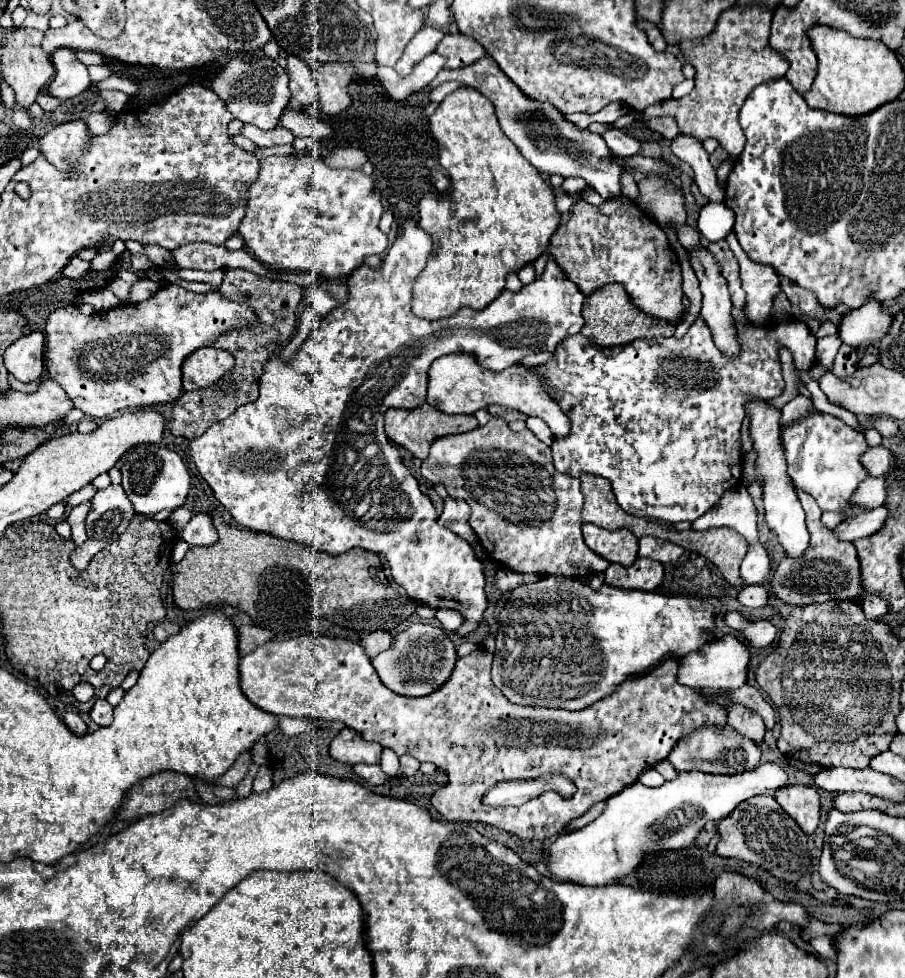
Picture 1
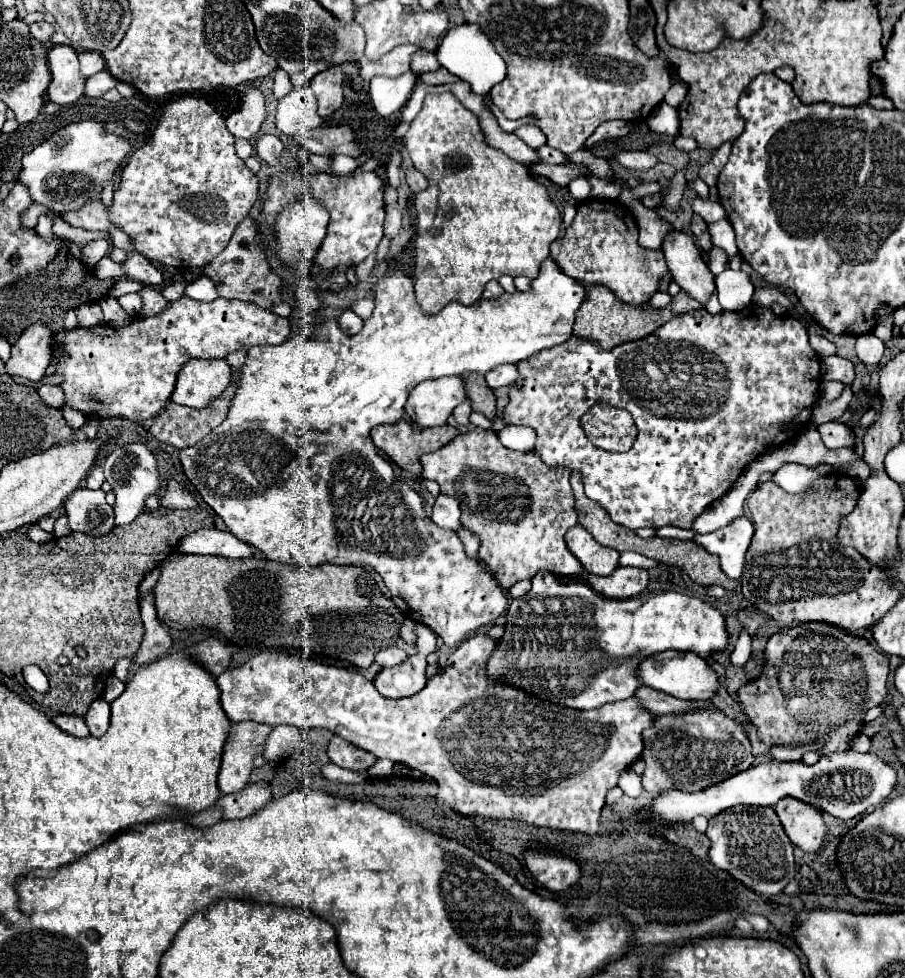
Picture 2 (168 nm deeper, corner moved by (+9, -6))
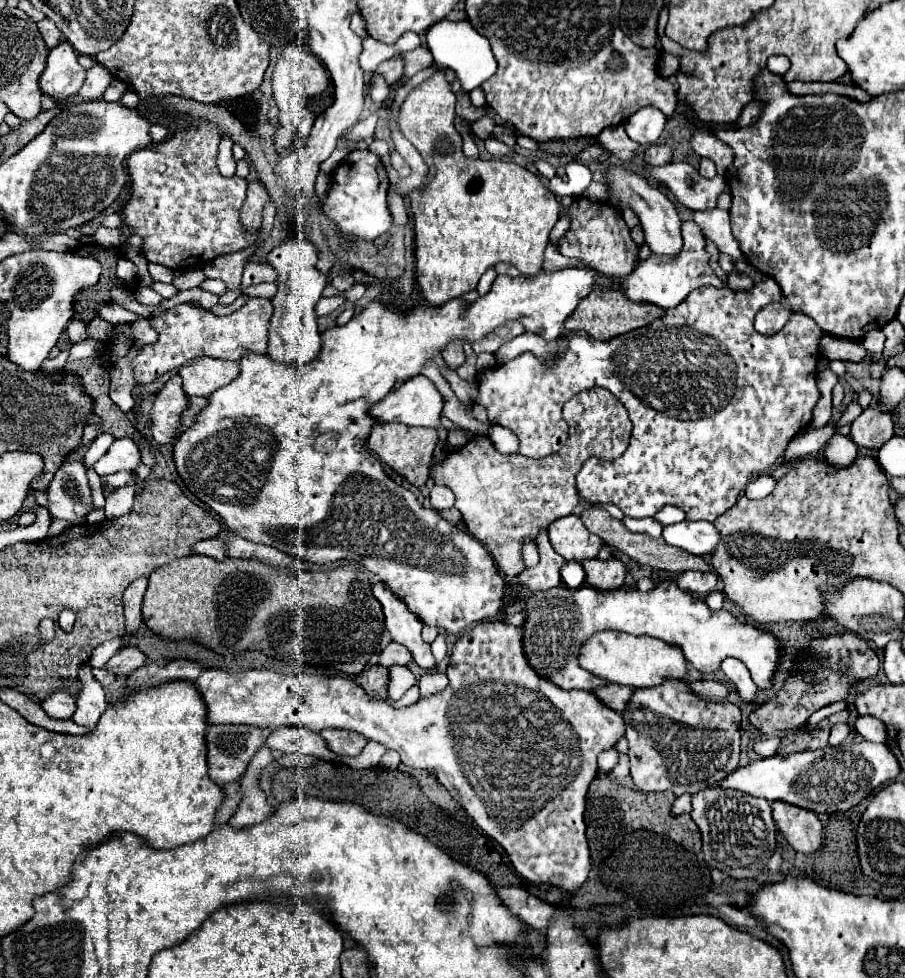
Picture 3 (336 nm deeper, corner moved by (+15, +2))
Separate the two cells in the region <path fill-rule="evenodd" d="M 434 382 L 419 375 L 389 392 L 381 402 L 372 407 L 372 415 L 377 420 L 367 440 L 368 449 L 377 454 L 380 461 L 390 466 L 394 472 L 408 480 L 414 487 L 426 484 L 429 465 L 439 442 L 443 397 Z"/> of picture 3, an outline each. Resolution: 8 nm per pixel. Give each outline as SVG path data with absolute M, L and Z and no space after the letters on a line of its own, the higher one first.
M419 375L405 382L389 392L381 402L372 407L372 415L380 423L402 423L405 426L432 427L440 429L441 412L443 406L443 397L439 390L434 386L434 382L424 375Z
M402 423L374 424L367 440L368 449L377 454L380 461L390 466L394 472L408 480L414 487L426 484L429 476L429 465L433 461L434 451L439 442L437 428L405 426Z

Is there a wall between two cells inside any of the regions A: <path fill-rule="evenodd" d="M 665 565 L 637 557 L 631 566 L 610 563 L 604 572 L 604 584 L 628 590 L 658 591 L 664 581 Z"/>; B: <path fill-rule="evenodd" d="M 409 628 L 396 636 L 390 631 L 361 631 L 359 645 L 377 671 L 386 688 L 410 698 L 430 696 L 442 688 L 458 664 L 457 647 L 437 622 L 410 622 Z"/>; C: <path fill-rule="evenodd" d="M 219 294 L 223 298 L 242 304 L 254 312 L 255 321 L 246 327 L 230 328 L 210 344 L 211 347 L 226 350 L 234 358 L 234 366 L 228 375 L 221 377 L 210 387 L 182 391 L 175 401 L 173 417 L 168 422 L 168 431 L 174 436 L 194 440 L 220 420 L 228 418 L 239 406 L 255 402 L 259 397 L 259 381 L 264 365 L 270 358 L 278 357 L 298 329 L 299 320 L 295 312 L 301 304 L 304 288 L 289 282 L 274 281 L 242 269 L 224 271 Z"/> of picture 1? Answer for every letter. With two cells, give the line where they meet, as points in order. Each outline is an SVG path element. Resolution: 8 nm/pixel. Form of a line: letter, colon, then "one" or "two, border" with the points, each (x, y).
A: one
B: two, border (394, 636), (388, 647), (370, 657)
C: one

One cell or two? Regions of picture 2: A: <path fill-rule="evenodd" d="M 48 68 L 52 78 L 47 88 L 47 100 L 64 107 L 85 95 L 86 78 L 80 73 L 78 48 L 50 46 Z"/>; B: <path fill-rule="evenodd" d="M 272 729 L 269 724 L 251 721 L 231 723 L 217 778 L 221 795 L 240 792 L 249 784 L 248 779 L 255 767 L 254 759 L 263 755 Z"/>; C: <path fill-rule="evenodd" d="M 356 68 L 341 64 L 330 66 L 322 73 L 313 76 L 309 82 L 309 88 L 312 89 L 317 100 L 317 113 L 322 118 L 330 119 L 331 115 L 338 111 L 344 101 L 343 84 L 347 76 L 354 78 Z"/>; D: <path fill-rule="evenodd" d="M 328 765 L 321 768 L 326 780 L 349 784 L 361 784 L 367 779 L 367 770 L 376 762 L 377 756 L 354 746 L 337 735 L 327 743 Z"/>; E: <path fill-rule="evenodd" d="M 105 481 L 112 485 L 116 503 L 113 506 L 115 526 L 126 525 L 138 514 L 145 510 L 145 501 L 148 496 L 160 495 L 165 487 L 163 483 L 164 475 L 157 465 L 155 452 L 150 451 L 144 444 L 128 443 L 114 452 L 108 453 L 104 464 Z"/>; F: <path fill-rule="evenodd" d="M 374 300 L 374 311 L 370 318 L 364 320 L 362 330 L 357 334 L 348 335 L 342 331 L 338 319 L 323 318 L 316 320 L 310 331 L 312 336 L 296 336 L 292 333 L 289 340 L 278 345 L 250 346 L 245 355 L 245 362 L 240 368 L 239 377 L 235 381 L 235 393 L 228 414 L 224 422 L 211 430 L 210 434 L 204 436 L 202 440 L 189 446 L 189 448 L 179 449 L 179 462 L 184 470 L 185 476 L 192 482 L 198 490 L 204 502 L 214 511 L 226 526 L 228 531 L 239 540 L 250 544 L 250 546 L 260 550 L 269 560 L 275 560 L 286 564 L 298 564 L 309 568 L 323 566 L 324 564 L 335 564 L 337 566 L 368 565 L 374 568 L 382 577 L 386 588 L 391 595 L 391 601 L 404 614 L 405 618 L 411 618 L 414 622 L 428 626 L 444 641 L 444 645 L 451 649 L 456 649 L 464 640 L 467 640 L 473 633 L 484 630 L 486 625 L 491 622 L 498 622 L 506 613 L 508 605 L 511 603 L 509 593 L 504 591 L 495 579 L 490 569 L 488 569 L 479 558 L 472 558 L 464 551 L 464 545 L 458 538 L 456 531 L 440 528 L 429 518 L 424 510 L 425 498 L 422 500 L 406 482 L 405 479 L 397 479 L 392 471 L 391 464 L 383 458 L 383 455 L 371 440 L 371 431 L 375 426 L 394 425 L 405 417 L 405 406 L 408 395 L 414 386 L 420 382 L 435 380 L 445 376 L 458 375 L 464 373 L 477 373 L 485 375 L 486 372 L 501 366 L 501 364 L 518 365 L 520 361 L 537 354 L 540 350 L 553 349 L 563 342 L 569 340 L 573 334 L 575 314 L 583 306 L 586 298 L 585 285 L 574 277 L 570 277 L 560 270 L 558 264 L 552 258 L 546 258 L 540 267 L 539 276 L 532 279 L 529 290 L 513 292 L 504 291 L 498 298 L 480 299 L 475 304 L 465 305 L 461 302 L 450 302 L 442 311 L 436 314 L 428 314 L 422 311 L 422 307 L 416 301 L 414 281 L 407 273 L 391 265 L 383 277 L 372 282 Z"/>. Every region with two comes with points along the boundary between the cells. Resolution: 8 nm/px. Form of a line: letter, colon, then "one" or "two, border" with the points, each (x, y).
A: one
B: one
C: one
D: two, border (329, 761), (341, 767), (365, 772)
E: one
F: one

